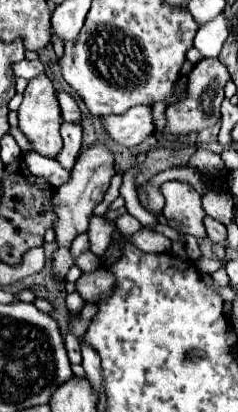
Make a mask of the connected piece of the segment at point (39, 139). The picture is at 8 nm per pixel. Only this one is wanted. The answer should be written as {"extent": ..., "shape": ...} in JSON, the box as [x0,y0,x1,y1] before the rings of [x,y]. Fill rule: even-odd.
{"extent":[19,73,63,157],"shape":[[[41,73],[37,77],[33,77],[23,93],[23,103],[19,107],[19,129],[27,135],[27,139],[31,141],[33,149],[39,155],[45,157],[55,157],[61,151],[61,135],[59,135],[59,127],[63,123],[63,117],[59,115],[59,107],[57,107],[57,91],[53,81]]]}

